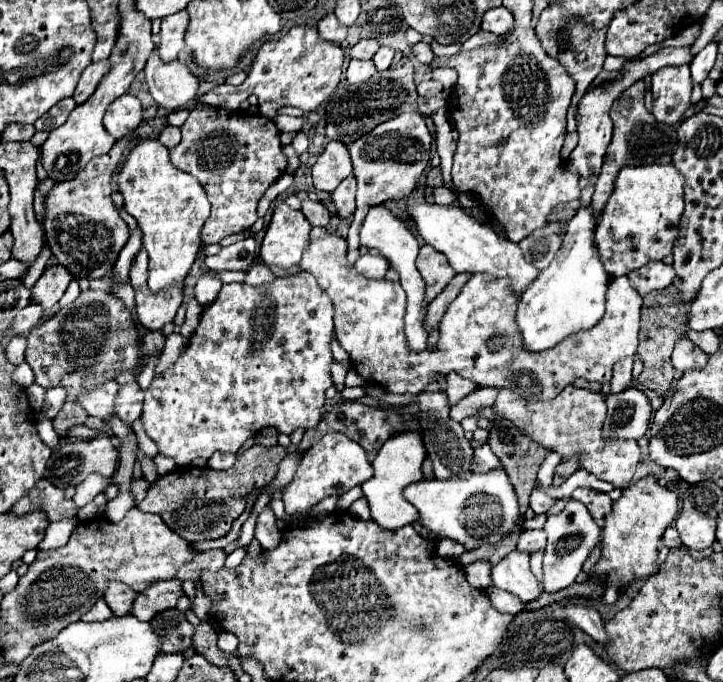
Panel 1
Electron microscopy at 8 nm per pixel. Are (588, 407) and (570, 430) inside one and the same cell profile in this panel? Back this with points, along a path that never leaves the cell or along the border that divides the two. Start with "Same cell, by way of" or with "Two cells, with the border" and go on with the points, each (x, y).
Same cell, by way of (573, 420)

